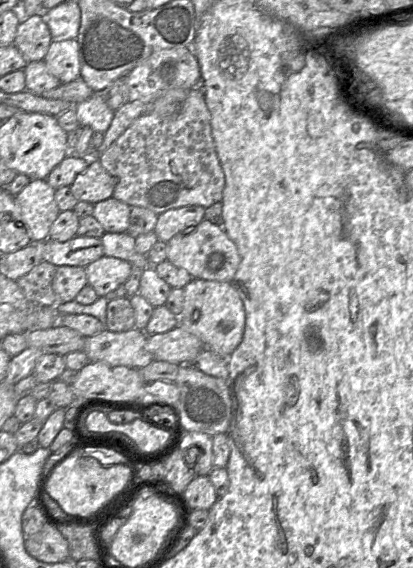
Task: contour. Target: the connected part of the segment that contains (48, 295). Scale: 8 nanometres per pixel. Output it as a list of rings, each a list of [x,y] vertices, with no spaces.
[[[43,261],[17,280],[30,301],[48,307],[57,305],[57,296],[53,291],[53,279],[57,267],[59,266]]]

